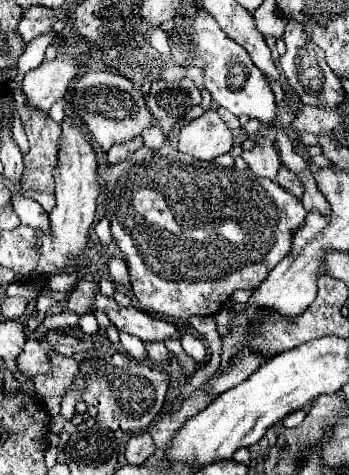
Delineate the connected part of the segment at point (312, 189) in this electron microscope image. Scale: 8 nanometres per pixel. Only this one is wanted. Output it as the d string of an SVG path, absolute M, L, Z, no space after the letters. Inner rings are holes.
M308 171L306 173L298 173L298 177L302 177L302 183L306 185L306 197L302 197L302 205L304 205L304 209L310 213L310 211L320 211L322 215L330 215L330 205L328 205L328 201L318 193L318 185L316 185L316 181L314 181L314 177L312 175L308 175Z

